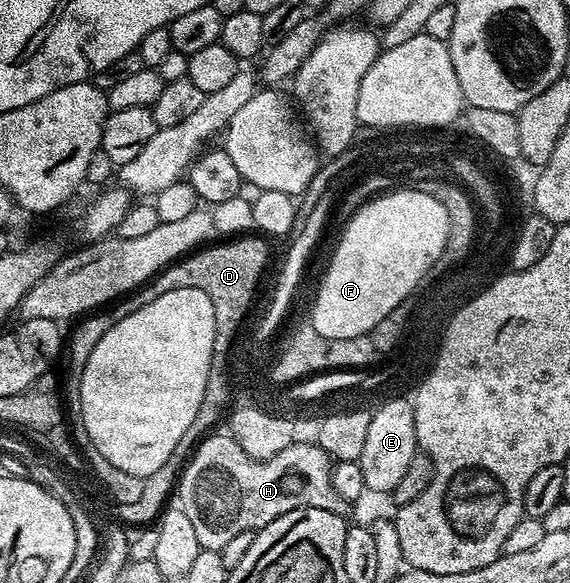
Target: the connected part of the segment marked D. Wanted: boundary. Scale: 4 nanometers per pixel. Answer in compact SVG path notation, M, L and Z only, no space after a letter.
M244 234L239 238L225 239L223 242L225 244L216 244L213 248L204 246L199 250L193 250L187 256L180 257L176 263L168 265L163 272L153 276L147 284L131 293L132 304L125 304L124 301L120 300L111 306L105 306L77 319L74 324L76 329L73 330L72 337L69 340L67 337L68 377L65 380L63 377L62 384L66 389L66 412L69 417L72 416L71 437L83 455L83 463L88 468L92 467L93 474L108 487L113 505L118 502L138 500L138 496L142 492L142 476L128 476L122 470L118 470L118 466L106 462L106 458L102 458L102 454L98 454L98 450L86 434L84 423L79 415L80 383L82 382L82 374L86 370L86 362L90 358L94 346L98 346L102 334L106 334L106 330L110 330L110 326L118 326L118 322L122 322L122 318L126 318L126 314L134 314L134 310L147 306L149 303L148 292L162 292L164 294L164 288L202 290L202 294L206 294L210 298L214 310L218 310L218 312L214 312L214 316L218 316L218 322L238 322L238 318L246 318L249 315L248 307L251 306L252 299L256 296L256 287L260 284L260 275L264 272L264 263L268 260L269 241L256 234Z

